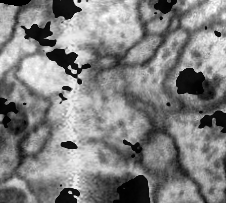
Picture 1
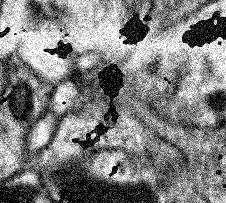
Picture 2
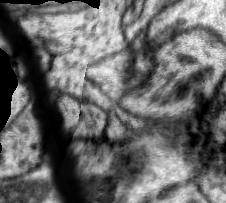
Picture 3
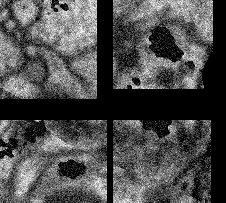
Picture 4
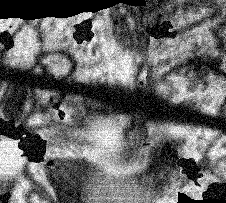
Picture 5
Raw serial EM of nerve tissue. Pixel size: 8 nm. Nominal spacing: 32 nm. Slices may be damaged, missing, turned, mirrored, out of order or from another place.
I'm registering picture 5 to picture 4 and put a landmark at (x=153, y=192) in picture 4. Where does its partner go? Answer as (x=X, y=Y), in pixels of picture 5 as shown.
(x=161, y=150)

